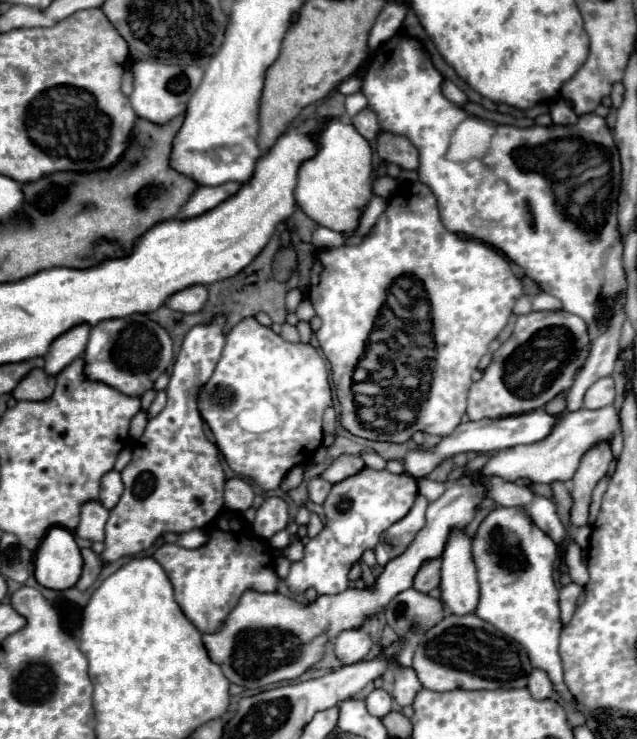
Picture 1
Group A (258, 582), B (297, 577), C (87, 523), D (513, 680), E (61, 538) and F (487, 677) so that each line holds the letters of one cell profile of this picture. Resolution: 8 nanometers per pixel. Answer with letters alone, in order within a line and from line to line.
A
B
C
D F
E

